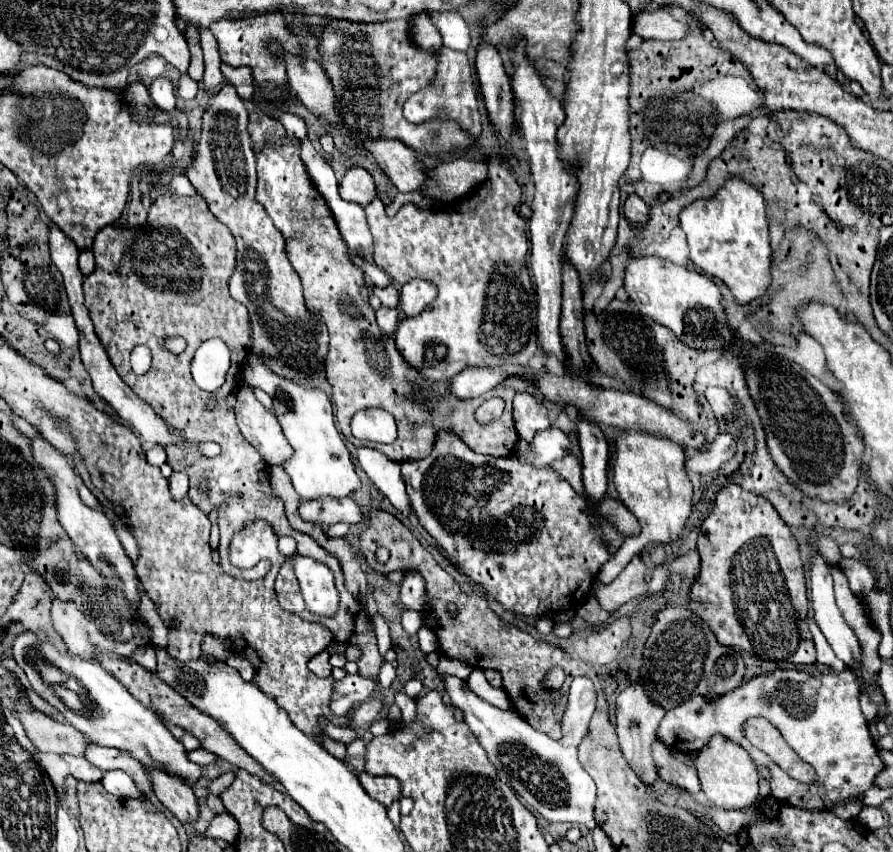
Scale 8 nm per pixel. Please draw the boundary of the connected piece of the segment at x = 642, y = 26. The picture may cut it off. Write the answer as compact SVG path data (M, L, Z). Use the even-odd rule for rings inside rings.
M666 8L654 12L642 12L632 20L632 32L640 38L658 38L658 40L678 40L688 34L684 22L674 20Z

